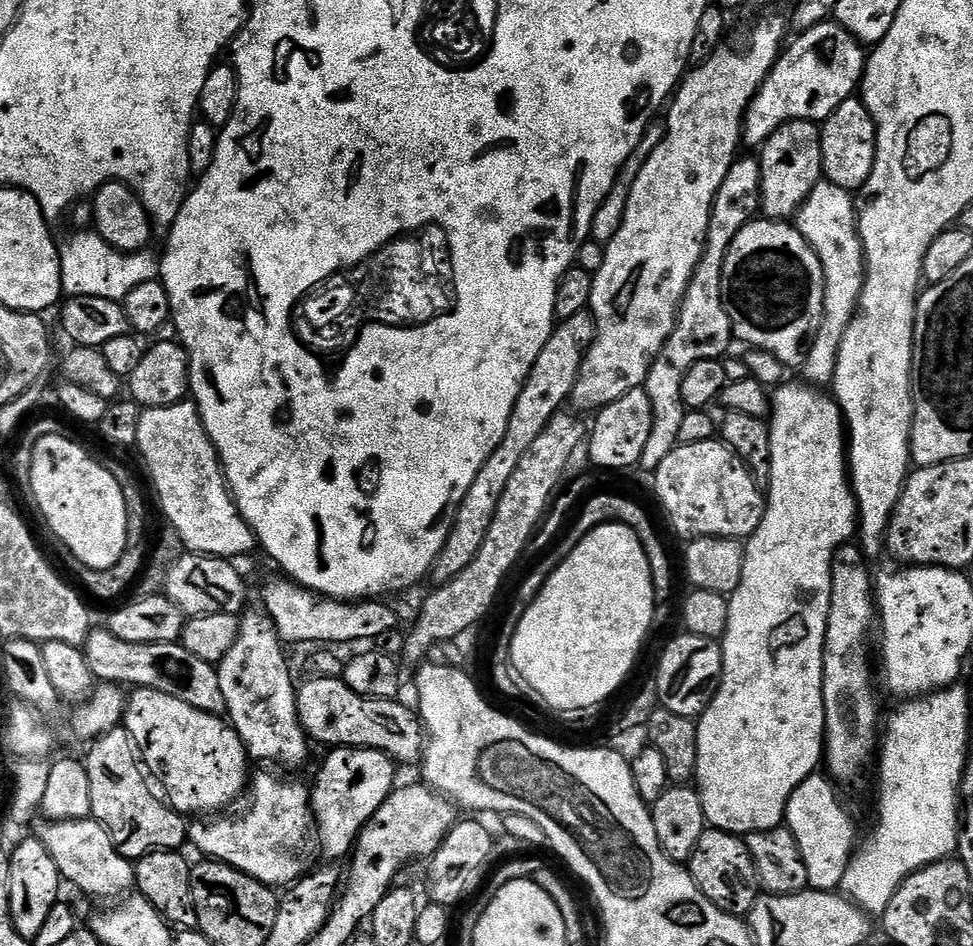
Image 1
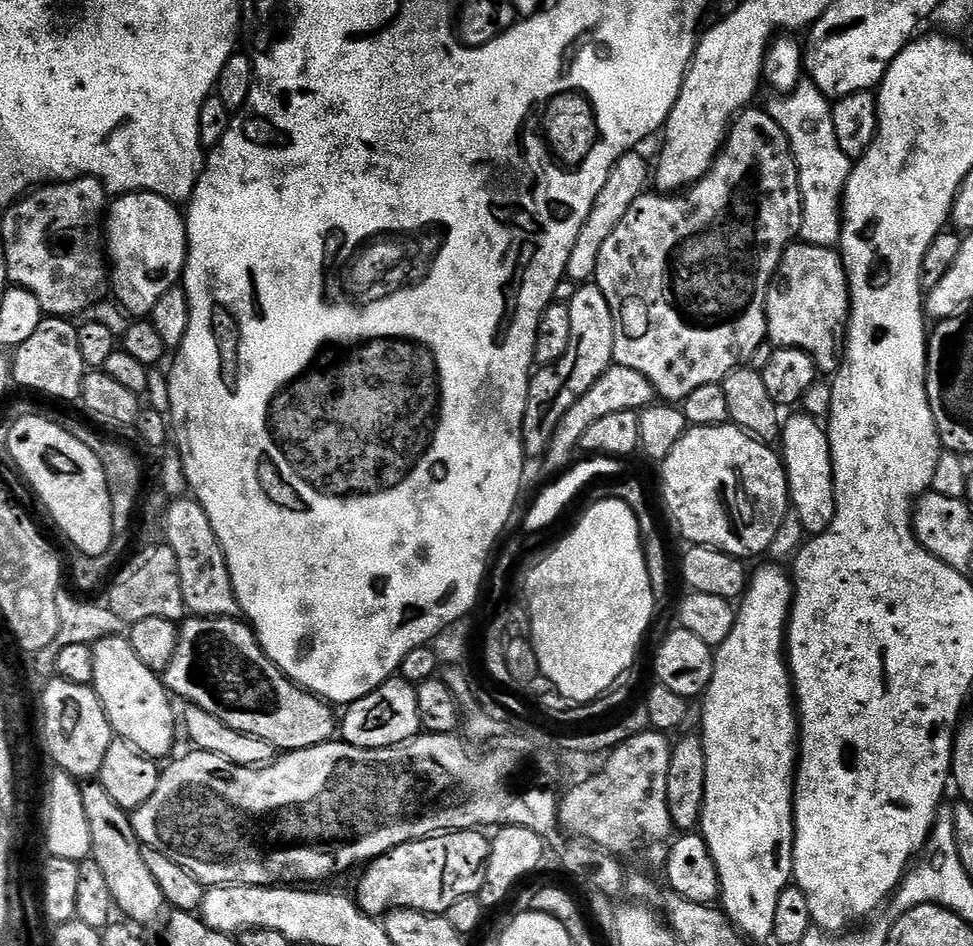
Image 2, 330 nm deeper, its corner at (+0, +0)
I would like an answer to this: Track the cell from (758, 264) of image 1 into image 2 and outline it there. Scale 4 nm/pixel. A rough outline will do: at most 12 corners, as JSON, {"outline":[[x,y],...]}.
{"outline":[[794,242],[768,294],[767,339],[842,359],[850,301],[839,251]]}

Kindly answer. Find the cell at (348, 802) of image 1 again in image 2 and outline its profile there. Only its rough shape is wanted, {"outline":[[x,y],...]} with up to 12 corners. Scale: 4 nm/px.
{"outline":[[393,678],[343,709],[343,743],[389,748],[421,735],[416,690]]}

